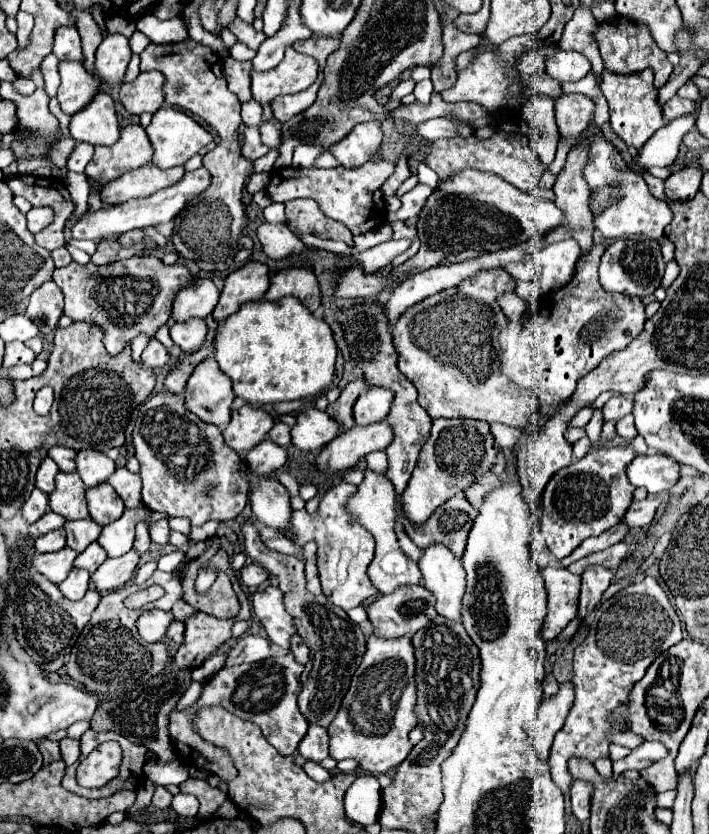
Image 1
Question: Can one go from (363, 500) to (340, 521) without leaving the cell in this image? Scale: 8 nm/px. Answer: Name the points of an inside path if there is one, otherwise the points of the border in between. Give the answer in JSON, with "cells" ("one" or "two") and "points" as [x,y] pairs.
{"cells":"two","points":[[357,487],[356,493],[348,498],[345,507],[349,515],[352,515],[353,519],[356,519],[357,523],[364,527]]}

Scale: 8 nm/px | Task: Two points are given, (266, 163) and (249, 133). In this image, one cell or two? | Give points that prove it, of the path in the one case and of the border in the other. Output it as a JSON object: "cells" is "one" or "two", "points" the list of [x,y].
{"cells":"two","points":[[253,161],[258,160],[258,158],[261,158],[262,156],[265,156],[271,149]]}

